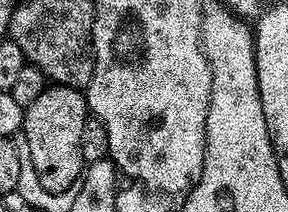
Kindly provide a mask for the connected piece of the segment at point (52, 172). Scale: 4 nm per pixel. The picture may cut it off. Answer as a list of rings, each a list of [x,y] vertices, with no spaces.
[[[48,85],[34,105],[26,108],[22,139],[30,149],[30,161],[34,161],[34,173],[45,189],[72,191],[77,186],[86,164],[82,157],[82,135],[90,118],[85,92],[78,87]]]

